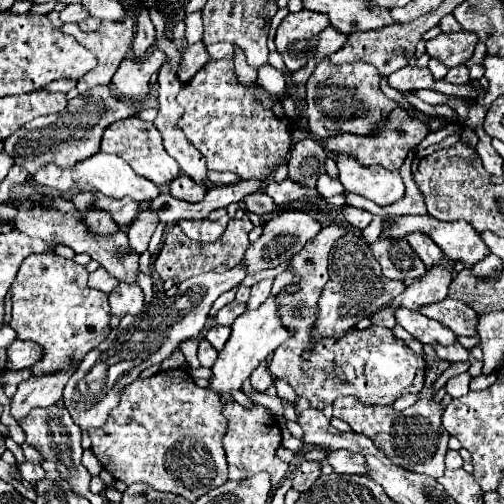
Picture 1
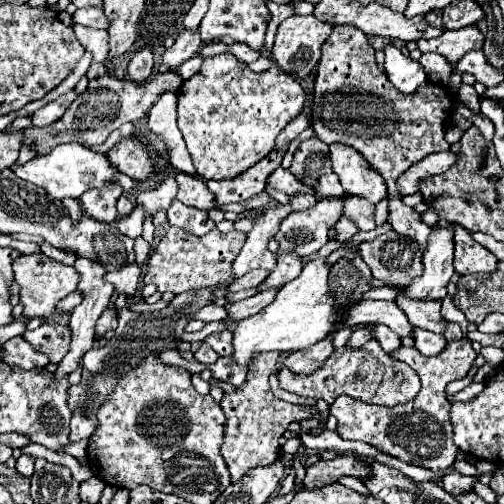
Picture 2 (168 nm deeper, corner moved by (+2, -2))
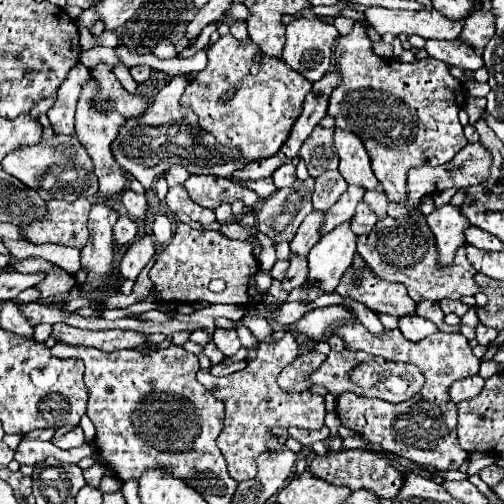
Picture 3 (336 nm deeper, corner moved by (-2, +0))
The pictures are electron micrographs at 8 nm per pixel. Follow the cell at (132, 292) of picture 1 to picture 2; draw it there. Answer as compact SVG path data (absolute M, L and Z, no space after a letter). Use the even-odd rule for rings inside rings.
M136 263L134 265L126 265L126 267L118 269L118 271L112 271L112 273L104 275L104 279L114 285L116 293L124 293L126 299L132 299L136 295L138 277L140 277L140 267Z

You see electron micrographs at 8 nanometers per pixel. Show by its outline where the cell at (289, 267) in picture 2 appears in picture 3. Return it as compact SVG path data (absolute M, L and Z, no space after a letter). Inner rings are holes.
M312 211L298 227L296 237L290 241L290 249L298 255L308 255L310 249L320 241L320 229L324 225L324 211Z

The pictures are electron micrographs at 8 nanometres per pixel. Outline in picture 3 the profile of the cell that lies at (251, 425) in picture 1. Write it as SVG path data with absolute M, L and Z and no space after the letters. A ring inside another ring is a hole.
M286 333L284 339L276 343L260 343L256 359L248 361L248 367L232 373L228 377L214 377L208 369L198 371L198 381L216 395L226 409L224 429L220 431L216 443L228 463L230 477L234 481L254 479L258 475L256 459L268 447L270 427L300 427L300 429L322 429L324 425L324 397L314 393L288 393L282 391L276 383L280 371L294 363L298 357L298 343L296 339Z

